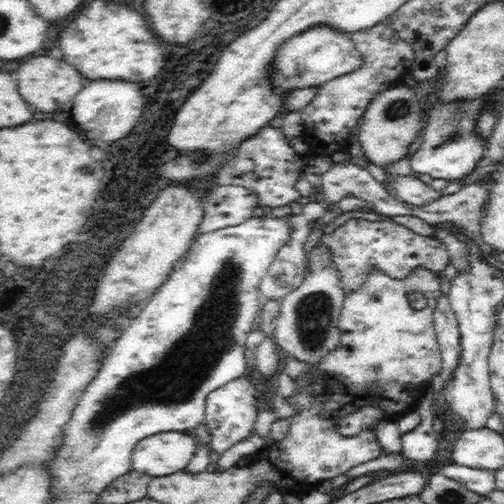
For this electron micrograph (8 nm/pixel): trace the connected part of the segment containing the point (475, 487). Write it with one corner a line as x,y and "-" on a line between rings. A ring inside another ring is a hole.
454,462
444,465
440,471
444,476
459,482
476,494
488,496
495,489
494,470
479,469

